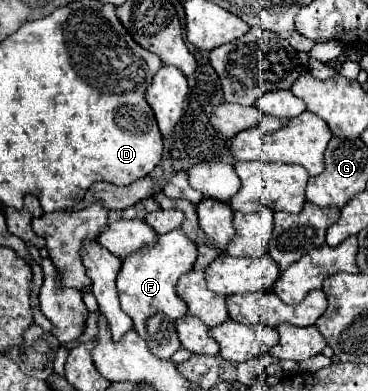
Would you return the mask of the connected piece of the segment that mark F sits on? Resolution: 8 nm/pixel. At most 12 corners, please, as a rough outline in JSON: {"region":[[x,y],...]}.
{"region":[[178,228],[124,258],[116,288],[158,358],[188,314],[174,286],[196,246]]}

